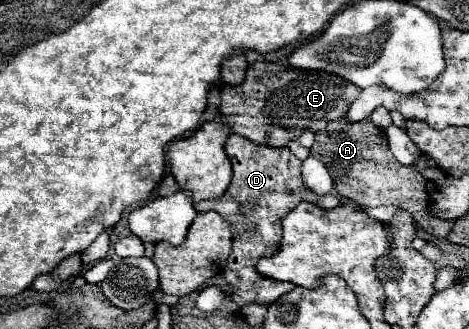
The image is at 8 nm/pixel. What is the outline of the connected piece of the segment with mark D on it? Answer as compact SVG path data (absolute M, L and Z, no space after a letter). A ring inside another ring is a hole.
M230 134L224 144L226 156L232 162L232 182L226 192L216 200L196 202L196 212L214 210L222 214L234 230L234 246L228 256L224 276L228 282L228 296L242 308L248 304L272 304L282 294L290 292L294 284L274 282L256 272L256 260L262 256L272 256L278 250L278 242L282 236L280 218L288 214L288 210L296 208L304 200L315 203L325 210L330 210L340 204L339 198L330 193L325 196L312 194L300 176L302 160L298 160L288 148L272 148L266 144L256 144L244 136Z

